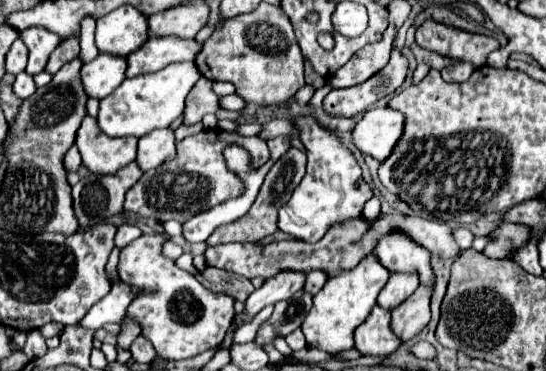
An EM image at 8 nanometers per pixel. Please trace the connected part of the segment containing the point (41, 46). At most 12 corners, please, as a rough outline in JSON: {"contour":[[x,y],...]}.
{"contour":[[30,27],[20,37],[30,49],[28,75],[42,73],[60,35]]}

